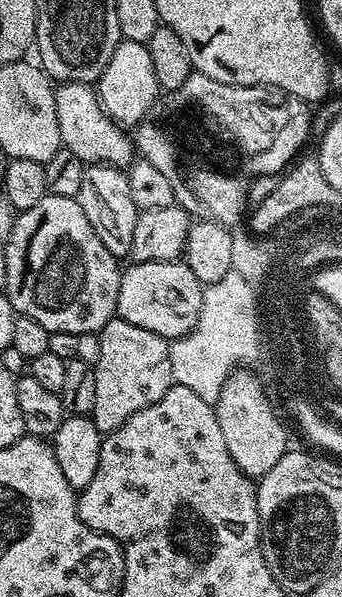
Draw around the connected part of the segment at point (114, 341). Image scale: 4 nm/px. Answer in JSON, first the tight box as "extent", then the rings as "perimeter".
{"extent":[91,318,175,434],"perimeter":[[[114,318],[102,326],[100,330],[101,345],[99,346],[99,358],[92,365],[95,378],[95,406],[91,418],[102,434],[115,431],[131,414],[159,402],[163,394],[173,387],[175,381],[171,370],[171,358],[169,357],[170,341],[164,340],[159,334],[151,334],[151,330],[143,330],[143,326],[131,326],[131,322]]]}

